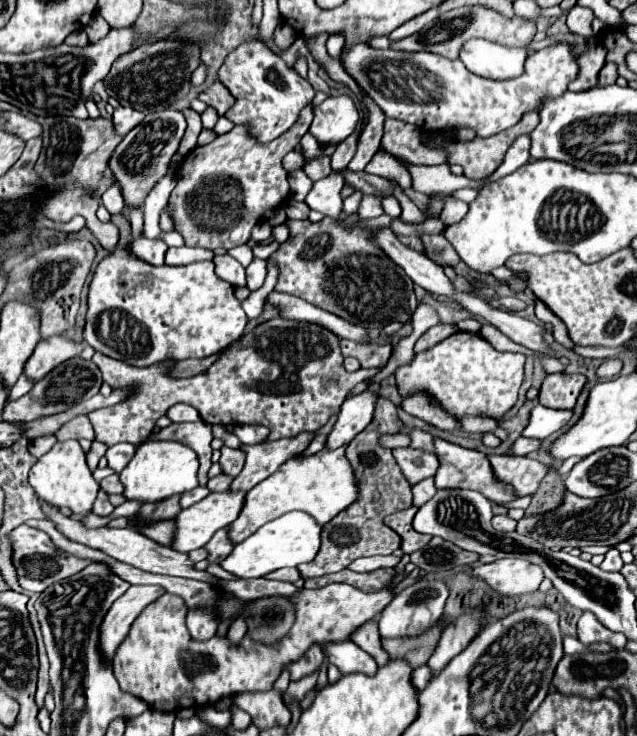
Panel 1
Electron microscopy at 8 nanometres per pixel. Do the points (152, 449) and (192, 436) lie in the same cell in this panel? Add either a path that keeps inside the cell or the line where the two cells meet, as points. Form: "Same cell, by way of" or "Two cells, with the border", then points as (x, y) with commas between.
Two cells, with the border (149, 439), (174, 440), (192, 448), (195, 454), (197, 454), (200, 464), (198, 471), (200, 485)

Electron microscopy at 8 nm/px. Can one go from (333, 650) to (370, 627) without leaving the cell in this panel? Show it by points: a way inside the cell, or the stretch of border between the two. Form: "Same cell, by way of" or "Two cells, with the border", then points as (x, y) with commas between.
Two cells, with the border (351, 640), (364, 651), (367, 651), (367, 654), (370, 654), (375, 659), (378, 667)

